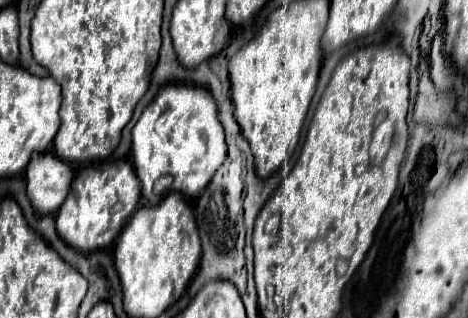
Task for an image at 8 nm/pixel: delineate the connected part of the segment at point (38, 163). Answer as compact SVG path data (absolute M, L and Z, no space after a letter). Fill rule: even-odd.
M52 152L34 154L26 168L26 192L36 216L54 214L70 192L74 172Z

